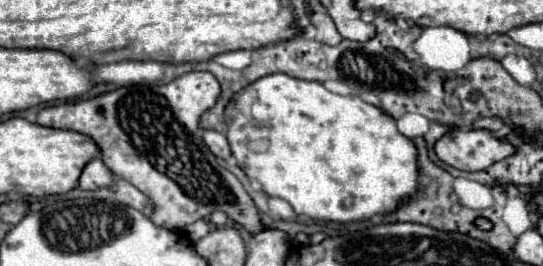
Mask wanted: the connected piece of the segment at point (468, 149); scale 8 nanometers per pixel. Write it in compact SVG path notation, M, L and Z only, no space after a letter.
M454 128L434 144L436 156L458 170L484 170L490 164L510 156L514 148L508 142L494 138L486 130Z

